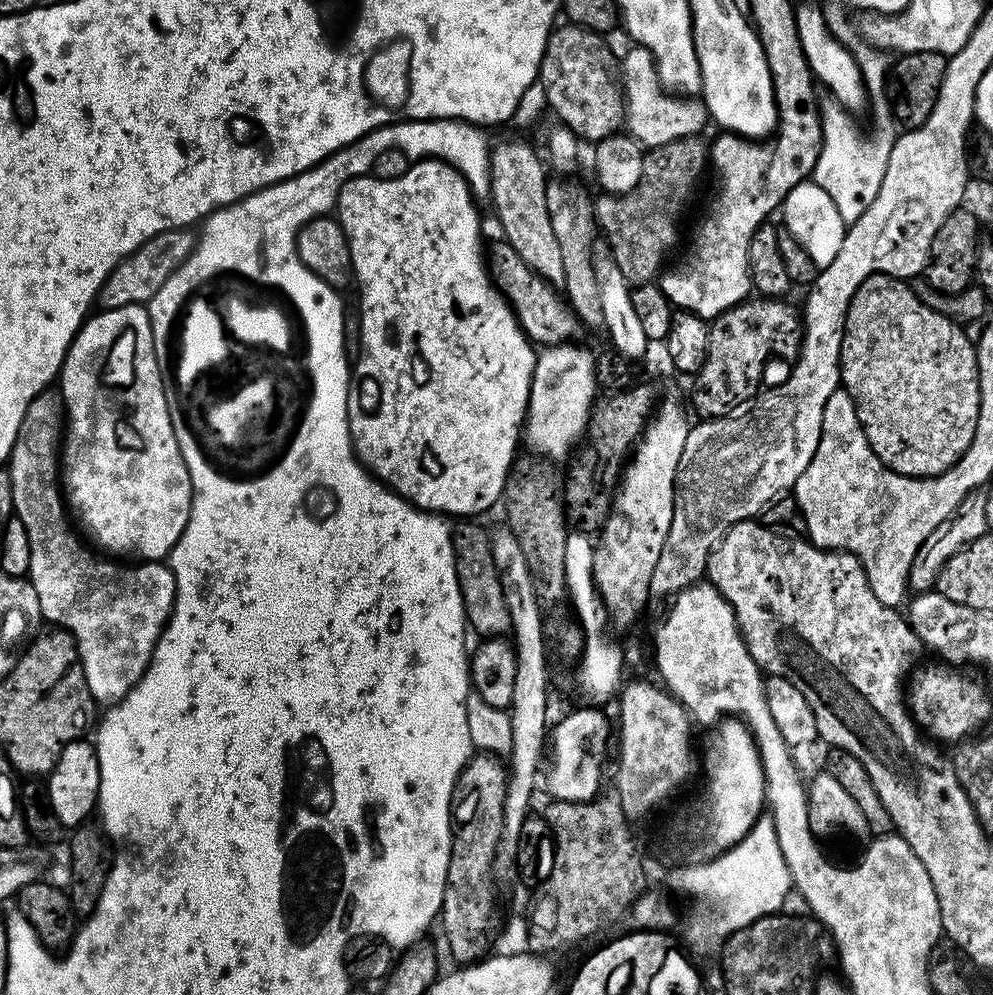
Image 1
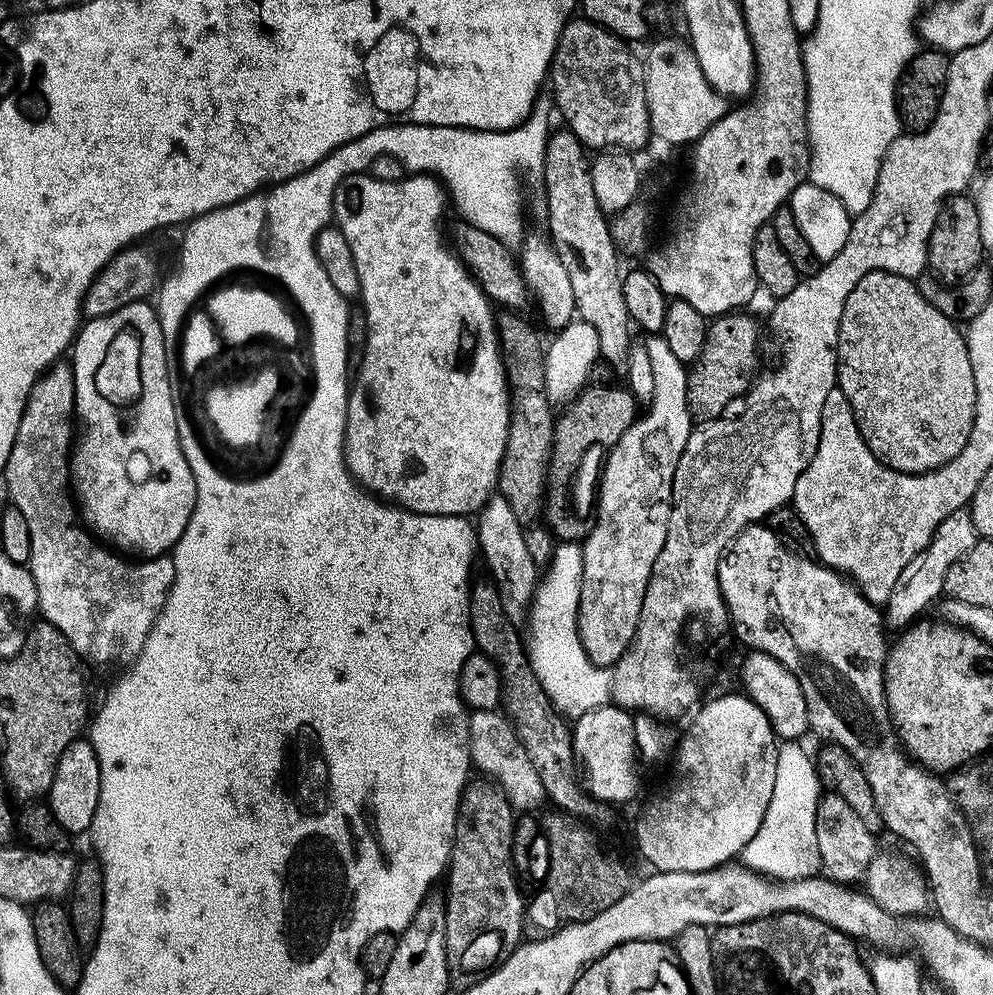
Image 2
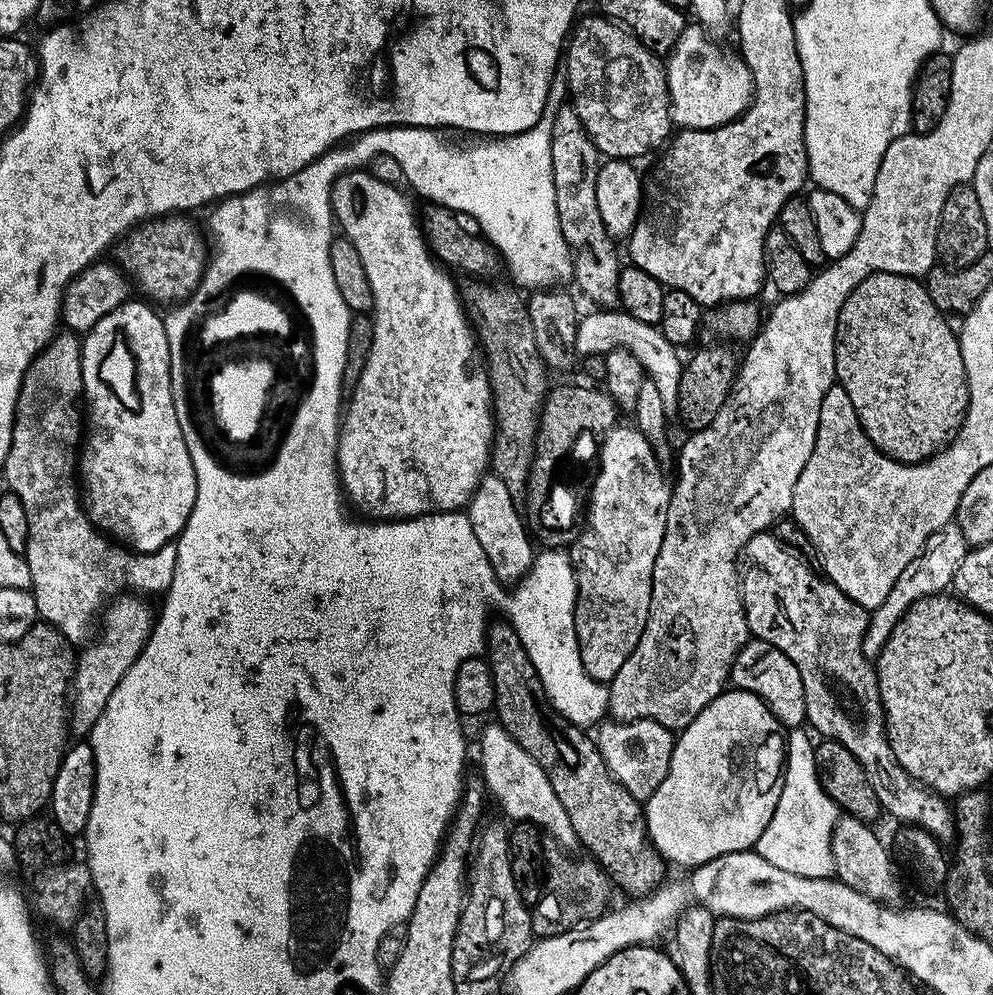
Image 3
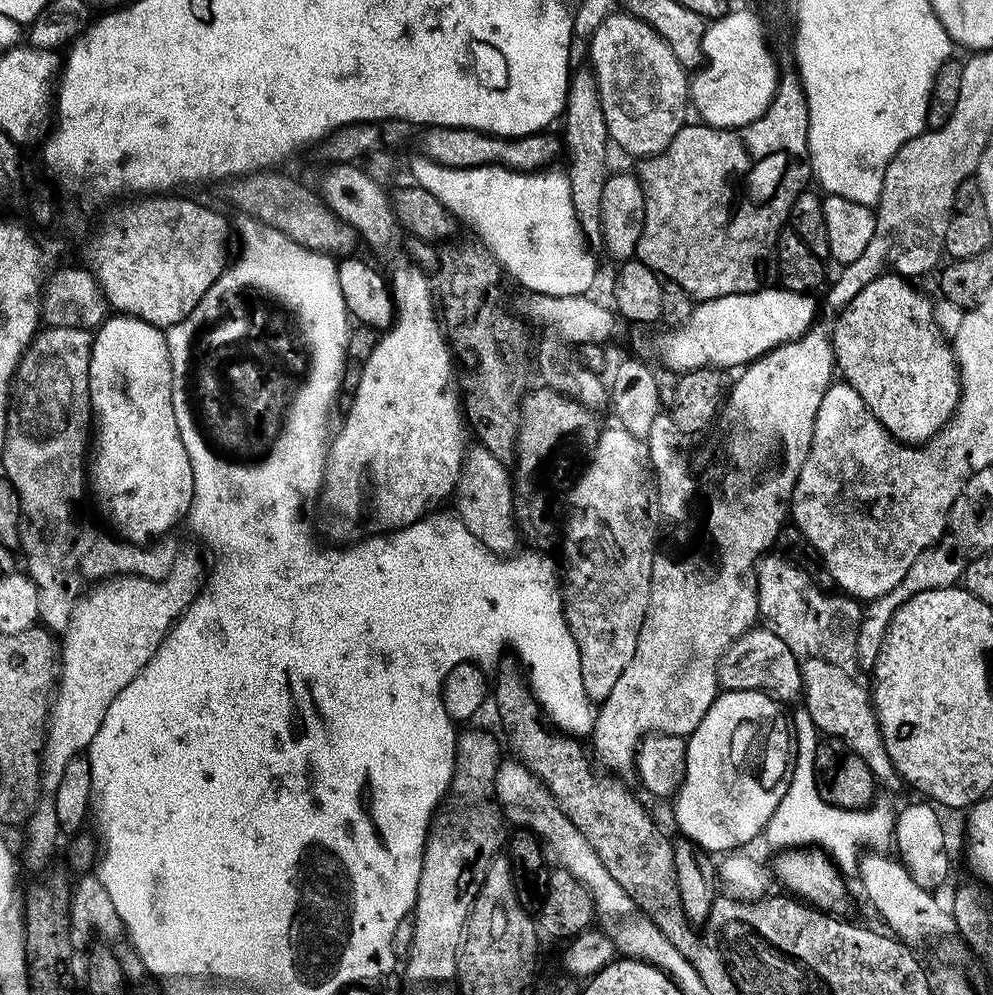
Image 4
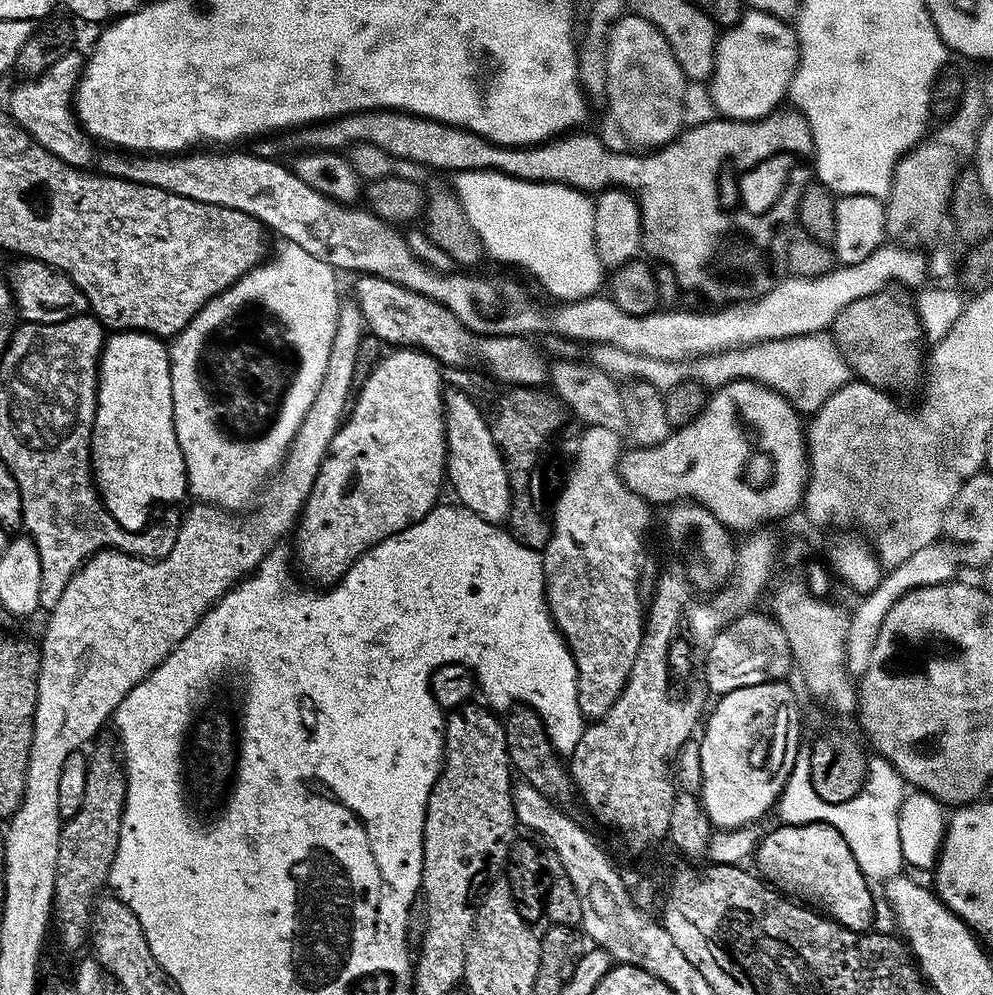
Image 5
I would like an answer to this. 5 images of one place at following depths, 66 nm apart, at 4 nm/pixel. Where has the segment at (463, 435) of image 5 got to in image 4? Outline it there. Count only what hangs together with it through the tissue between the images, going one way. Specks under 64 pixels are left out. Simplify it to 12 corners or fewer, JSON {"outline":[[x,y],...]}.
{"outline":[[467,451],[457,515],[491,552],[515,553],[505,461]]}

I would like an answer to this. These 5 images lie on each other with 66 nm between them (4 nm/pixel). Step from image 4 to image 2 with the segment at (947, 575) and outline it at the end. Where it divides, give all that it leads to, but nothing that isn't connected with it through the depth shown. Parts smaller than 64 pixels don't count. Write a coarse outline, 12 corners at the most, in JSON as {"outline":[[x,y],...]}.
{"outline":[[966,508],[898,574],[886,605],[903,630],[944,592],[946,570],[977,542]]}

